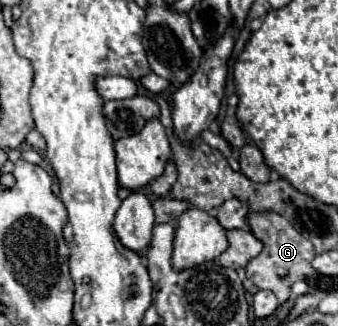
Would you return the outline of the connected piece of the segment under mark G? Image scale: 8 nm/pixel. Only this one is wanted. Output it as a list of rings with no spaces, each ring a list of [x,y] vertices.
[[[250,213],[248,223],[252,227],[252,233],[258,239],[262,239],[264,251],[246,265],[246,275],[258,289],[272,291],[278,297],[278,301],[284,303],[290,297],[290,285],[294,281],[304,279],[310,273],[314,275],[314,269],[312,269],[314,247],[282,215],[276,215],[276,213]]]

